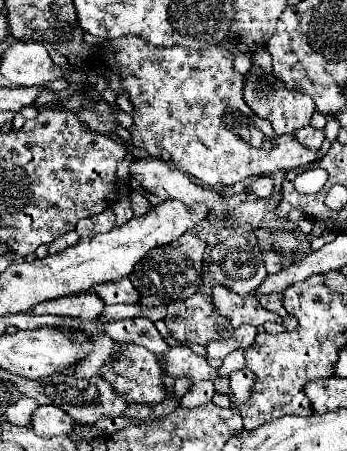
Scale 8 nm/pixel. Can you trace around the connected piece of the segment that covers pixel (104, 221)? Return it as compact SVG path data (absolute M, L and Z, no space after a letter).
M107 208L99 216L91 216L87 220L81 220L75 230L81 238L91 238L91 236L97 236L97 234L109 232L113 226L115 226L115 214L113 214L111 208Z

